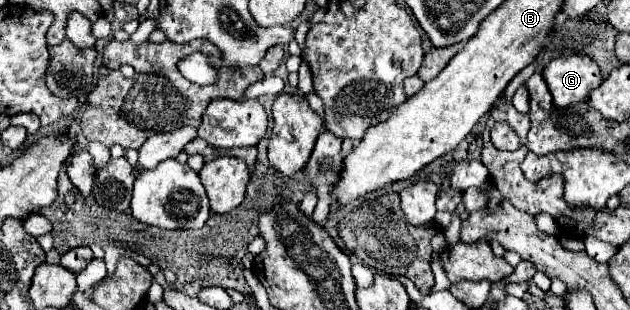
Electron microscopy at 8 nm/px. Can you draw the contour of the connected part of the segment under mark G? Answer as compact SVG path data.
M590 56L554 58L542 72L554 106L566 108L570 104L586 102L590 92L602 84L600 70Z

